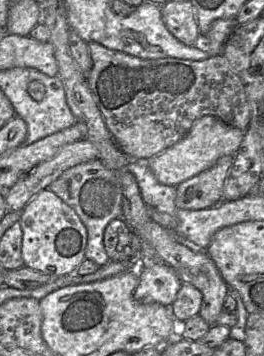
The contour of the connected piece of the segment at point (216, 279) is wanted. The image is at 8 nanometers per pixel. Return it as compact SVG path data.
M153 220L147 221L134 232L140 240L148 241L158 253L161 261L173 268L182 283L189 283L197 288L202 294L202 304L199 315L210 325L217 324L217 319L224 308L224 301L229 294L229 287L222 278L215 262L206 251L193 251L188 247L176 242L165 229Z

